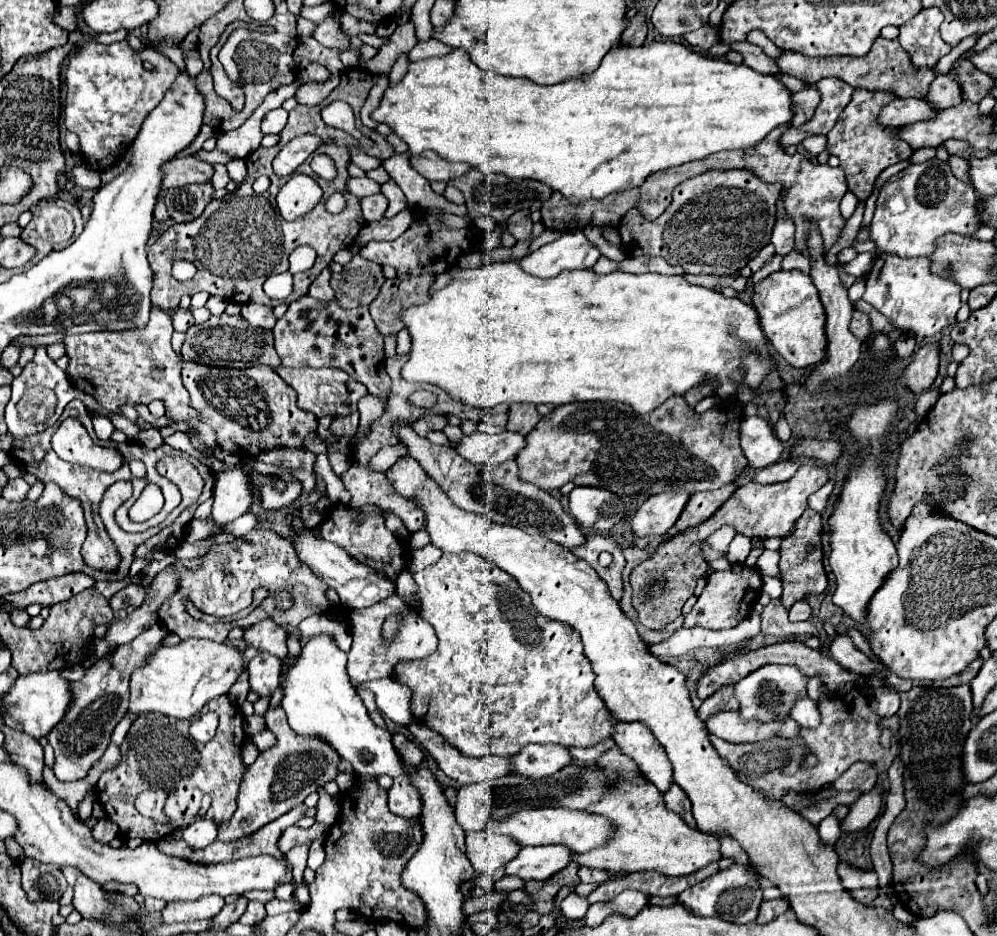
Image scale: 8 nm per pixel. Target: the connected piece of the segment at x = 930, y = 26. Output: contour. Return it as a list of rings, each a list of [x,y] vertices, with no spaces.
[[[928,7],[900,27],[898,41],[910,53],[916,67],[934,67],[942,55],[950,53],[952,47],[940,37],[942,21],[942,11],[938,11],[938,7]]]

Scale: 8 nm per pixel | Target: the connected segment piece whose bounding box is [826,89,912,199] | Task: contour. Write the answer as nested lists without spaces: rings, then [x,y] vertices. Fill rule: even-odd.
[[[854,89],[850,103],[844,107],[842,115],[838,117],[834,129],[828,133],[828,151],[840,159],[840,167],[846,173],[848,189],[858,197],[866,199],[874,187],[876,177],[882,169],[892,163],[900,163],[912,155],[912,149],[904,139],[898,139],[898,131],[894,127],[882,127],[878,123],[878,115],[882,107],[894,101],[892,91],[868,91],[868,89]]]

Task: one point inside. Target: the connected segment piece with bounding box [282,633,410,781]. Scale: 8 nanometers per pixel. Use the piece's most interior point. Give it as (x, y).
(319, 700)

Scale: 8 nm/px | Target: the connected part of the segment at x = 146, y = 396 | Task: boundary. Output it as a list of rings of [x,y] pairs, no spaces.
[[[152,307],[150,323],[144,331],[98,331],[98,333],[82,333],[82,335],[70,333],[64,339],[66,355],[70,357],[70,367],[68,367],[66,375],[74,383],[74,387],[94,395],[98,399],[98,403],[112,413],[118,413],[118,407],[124,405],[124,403],[128,403],[128,405],[136,405],[136,403],[148,405],[154,399],[162,399],[172,425],[186,423],[190,419],[200,421],[198,411],[190,405],[190,393],[182,385],[182,377],[180,377],[182,361],[178,359],[178,355],[172,351],[172,345],[170,345],[172,331],[174,329],[172,329],[170,315],[164,313],[160,307]]]

